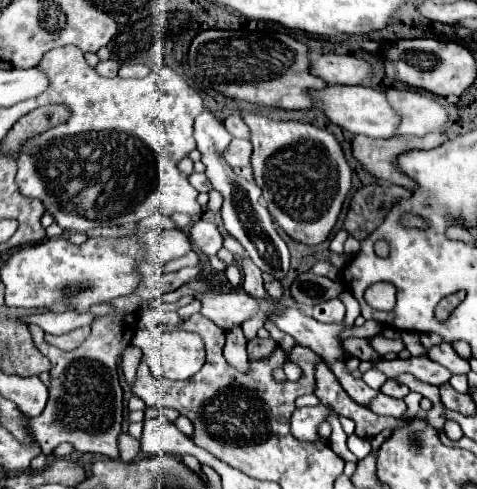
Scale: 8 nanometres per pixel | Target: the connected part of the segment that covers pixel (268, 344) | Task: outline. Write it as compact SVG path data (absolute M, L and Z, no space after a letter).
M269 336L269 338L253 338L251 342L247 342L247 354L253 360L261 360L267 358L273 350L277 350L277 342Z

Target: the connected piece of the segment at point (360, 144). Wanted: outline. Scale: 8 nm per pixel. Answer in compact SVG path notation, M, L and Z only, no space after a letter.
M431 132L431 134L427 134L427 136L421 136L421 138L417 138L417 136L393 136L393 138L367 138L367 136L353 136L353 140L351 140L351 152L353 152L353 158L369 172L369 174L373 174L375 178L379 178L379 180L389 180L389 182L393 182L393 184L399 184L399 186L405 186L405 188L409 188L409 190L413 190L415 188L415 182L413 180L409 180L405 174L401 174L395 166L393 166L393 160L399 156L399 154L403 154L403 152L407 152L407 150L413 150L413 148L437 148L441 142L445 142L449 136L447 134L443 134L443 132Z

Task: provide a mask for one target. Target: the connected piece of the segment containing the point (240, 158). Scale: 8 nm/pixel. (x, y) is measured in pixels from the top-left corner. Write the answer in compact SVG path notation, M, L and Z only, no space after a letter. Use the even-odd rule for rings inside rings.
M233 138L231 144L229 144L227 150L225 150L225 158L237 158L237 166L249 166L251 142L249 142L249 140ZM233 150L237 150L237 154L233 154Z

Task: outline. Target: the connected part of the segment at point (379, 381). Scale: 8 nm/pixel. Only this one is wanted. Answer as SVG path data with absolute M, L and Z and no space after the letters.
M367 370L365 374L363 374L363 382L367 384L367 386L371 386L371 388L375 388L375 390L379 390L381 386L383 386L383 382L387 380L387 376L383 374L383 372L379 372L379 370Z

